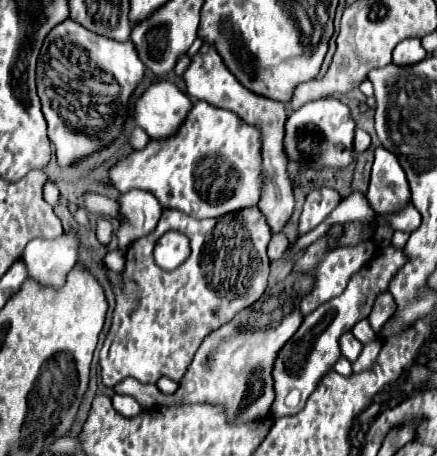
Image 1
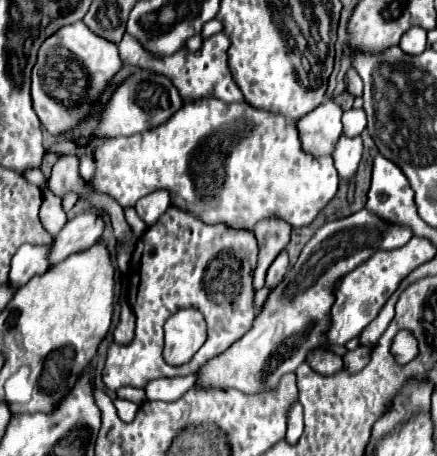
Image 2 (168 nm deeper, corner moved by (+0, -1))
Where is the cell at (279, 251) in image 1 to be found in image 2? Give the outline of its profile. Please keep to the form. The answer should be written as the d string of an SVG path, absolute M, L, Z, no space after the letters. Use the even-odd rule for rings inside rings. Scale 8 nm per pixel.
M282 250L282 252L276 256L276 260L272 262L272 266L268 268L266 284L268 284L268 286L276 286L276 284L284 278L286 268L288 268L288 254L286 254L286 250Z

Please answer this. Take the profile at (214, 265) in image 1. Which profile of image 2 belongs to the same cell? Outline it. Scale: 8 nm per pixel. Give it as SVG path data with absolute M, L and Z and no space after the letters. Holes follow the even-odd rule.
M170 206L160 220L150 226L132 254L132 274L128 276L128 302L136 314L136 332L128 344L112 342L102 372L110 390L120 386L144 388L154 378L194 374L212 354L226 350L256 316L252 274L258 260L258 242L252 230L236 230L224 224L204 224L188 212ZM182 308L196 308L208 324L208 340L196 356L180 366L170 366L164 356L164 322Z

